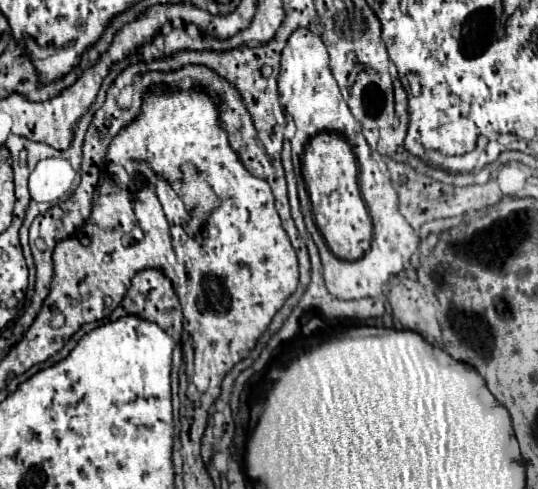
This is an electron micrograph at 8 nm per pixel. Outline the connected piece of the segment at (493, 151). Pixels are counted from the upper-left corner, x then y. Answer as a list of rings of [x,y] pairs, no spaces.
[[[494,139],[494,141],[490,141],[490,143],[488,143],[488,153],[484,151],[482,159],[488,159],[488,161],[486,161],[486,165],[488,165],[488,163],[496,161],[496,159],[498,159],[498,155],[500,155],[504,149],[506,149],[506,147],[504,147],[504,145],[500,145],[500,143]]]

